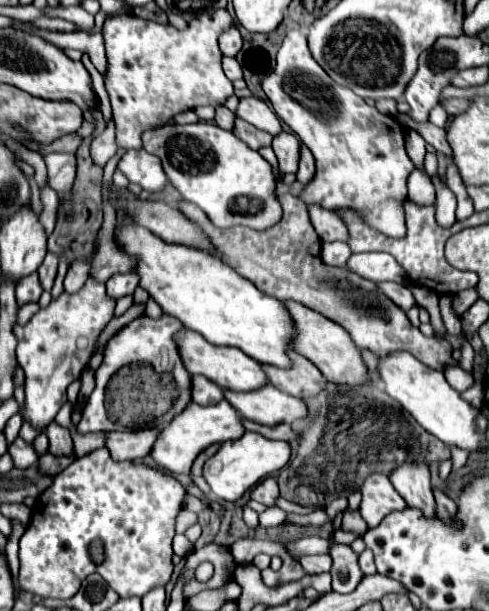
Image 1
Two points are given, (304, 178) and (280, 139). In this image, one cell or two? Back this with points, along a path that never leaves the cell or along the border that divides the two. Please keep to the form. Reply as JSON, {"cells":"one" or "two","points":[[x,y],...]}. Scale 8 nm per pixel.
{"cells":"two","points":[[295,174],[299,168],[299,157],[302,144]]}

